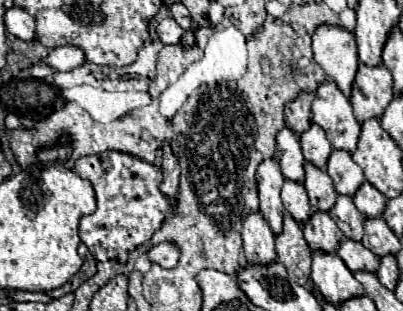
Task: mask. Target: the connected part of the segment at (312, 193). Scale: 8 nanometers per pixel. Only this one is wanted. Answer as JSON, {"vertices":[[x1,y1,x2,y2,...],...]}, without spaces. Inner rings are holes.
{"vertices":[[305,162,305,182,303,182,303,186,309,194,309,202,311,202,313,210,327,212,335,204,337,192,335,192,331,176,311,162]]}

